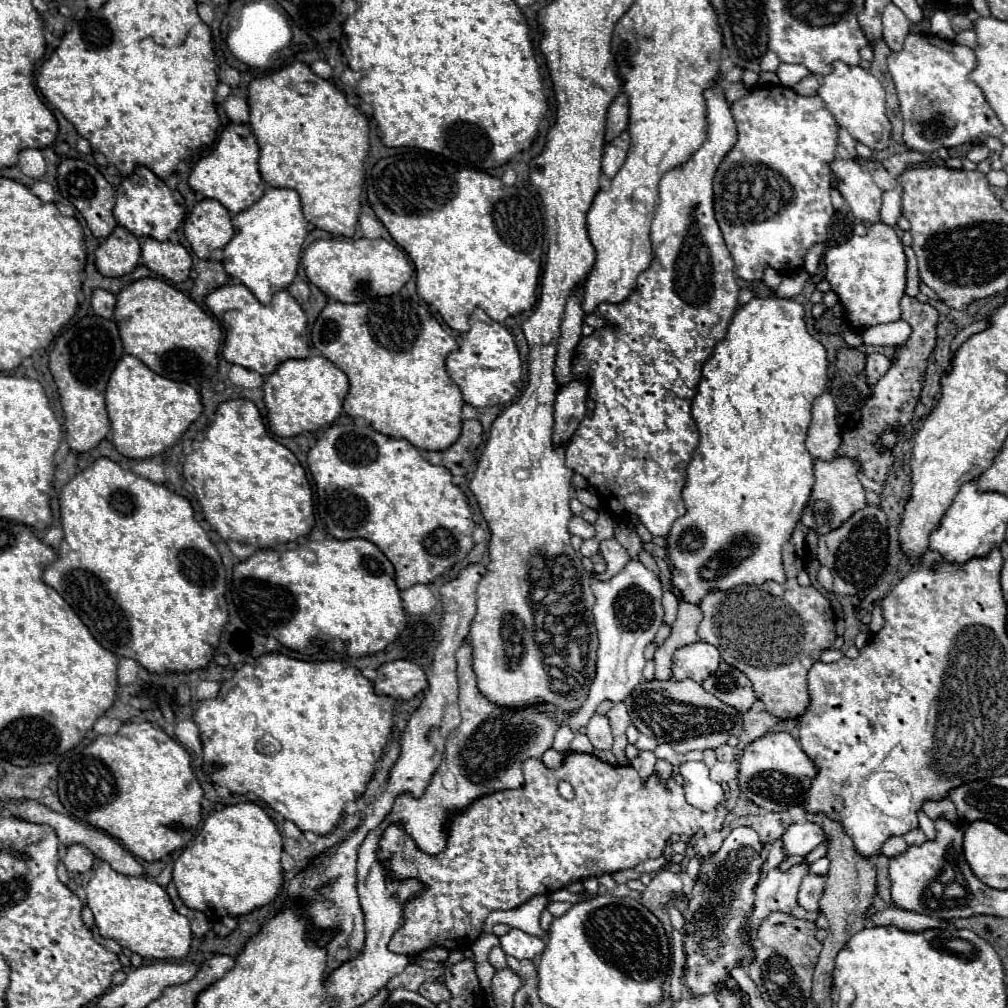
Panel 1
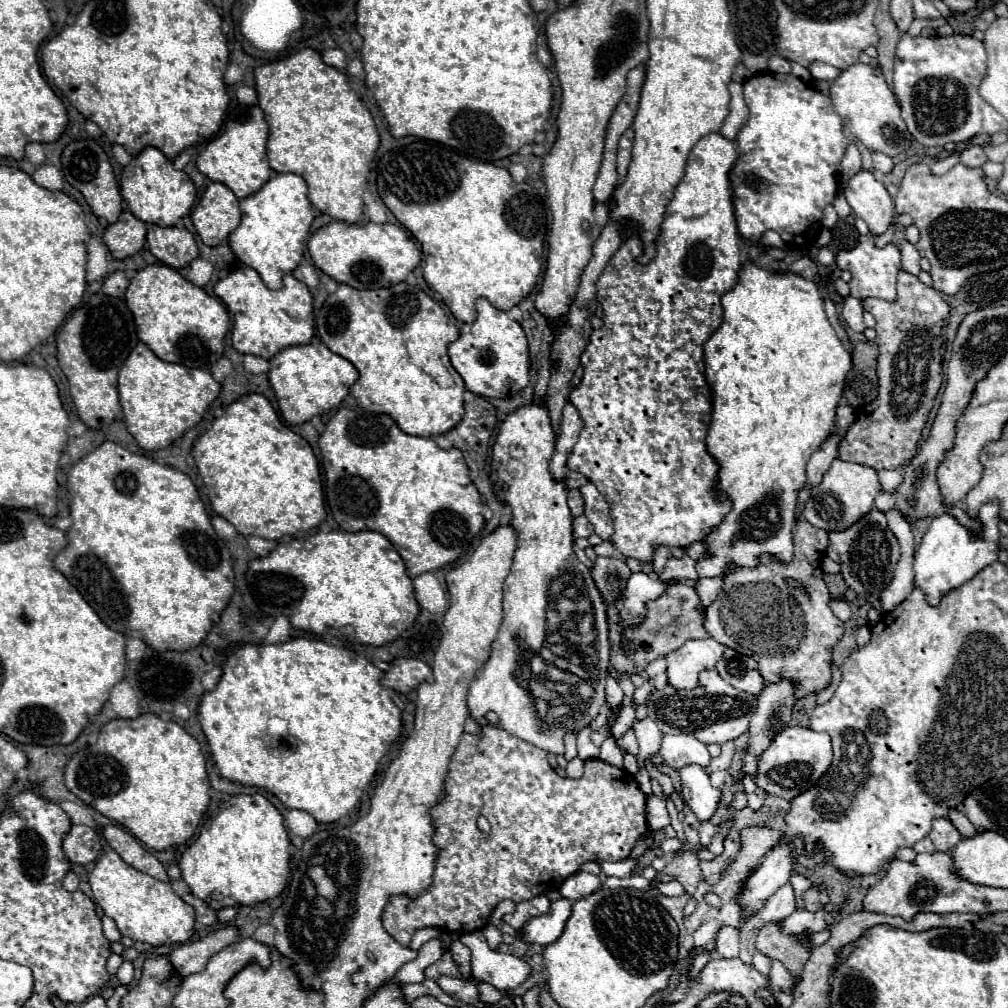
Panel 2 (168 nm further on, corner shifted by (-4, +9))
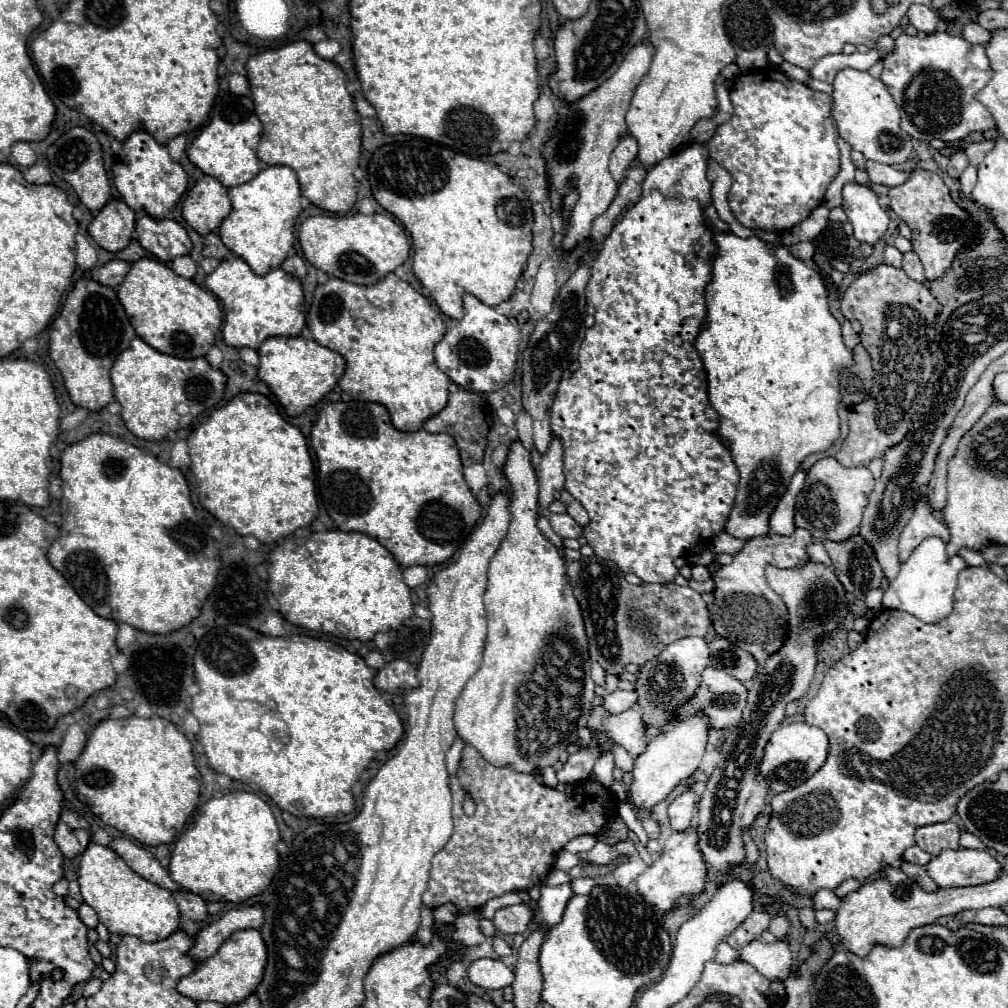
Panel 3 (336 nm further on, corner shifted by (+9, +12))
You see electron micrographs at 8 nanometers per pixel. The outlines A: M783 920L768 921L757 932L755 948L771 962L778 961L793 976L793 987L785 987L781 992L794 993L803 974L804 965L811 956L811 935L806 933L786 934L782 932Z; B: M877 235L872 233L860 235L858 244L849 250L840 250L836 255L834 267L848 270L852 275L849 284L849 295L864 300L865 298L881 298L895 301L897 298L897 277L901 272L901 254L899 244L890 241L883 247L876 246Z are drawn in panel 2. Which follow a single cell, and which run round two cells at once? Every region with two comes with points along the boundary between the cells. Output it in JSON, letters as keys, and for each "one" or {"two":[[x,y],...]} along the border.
{"A":"one","B":"one"}

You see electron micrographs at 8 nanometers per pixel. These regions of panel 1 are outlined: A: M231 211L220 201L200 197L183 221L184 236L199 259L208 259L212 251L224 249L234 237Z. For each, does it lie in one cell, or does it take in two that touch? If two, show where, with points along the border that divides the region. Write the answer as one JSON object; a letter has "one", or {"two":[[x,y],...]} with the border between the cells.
{"A":"one"}

